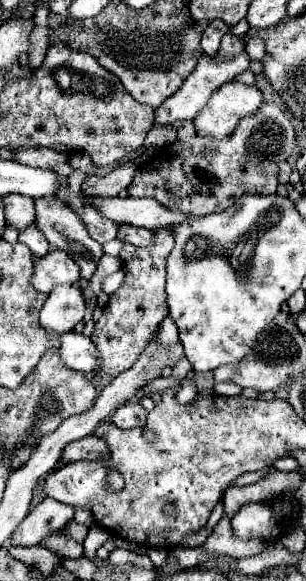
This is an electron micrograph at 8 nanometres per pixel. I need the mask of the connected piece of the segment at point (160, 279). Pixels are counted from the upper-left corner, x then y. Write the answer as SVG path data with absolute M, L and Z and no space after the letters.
M164 228L154 232L154 244L146 248L138 248L134 258L126 262L126 276L122 286L110 296L90 340L98 348L98 368L96 376L102 380L112 380L120 372L128 370L136 362L136 354L140 354L146 344L148 336L154 336L158 324L168 314L166 306L166 258L174 246L172 234Z

